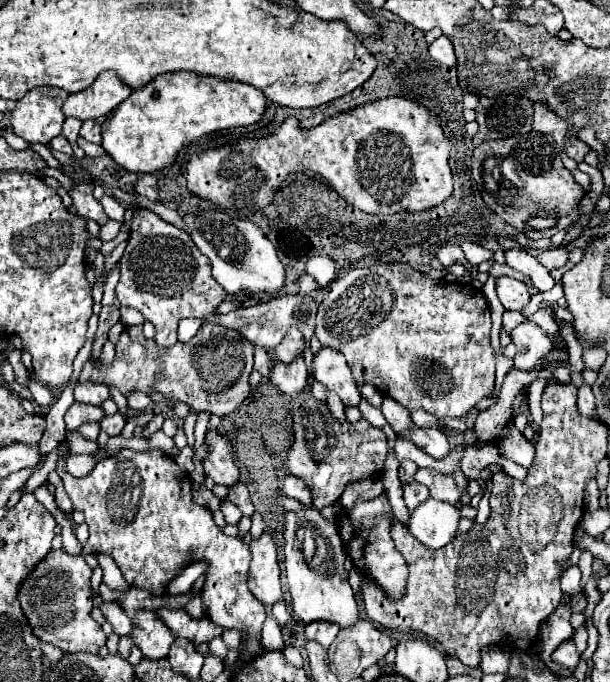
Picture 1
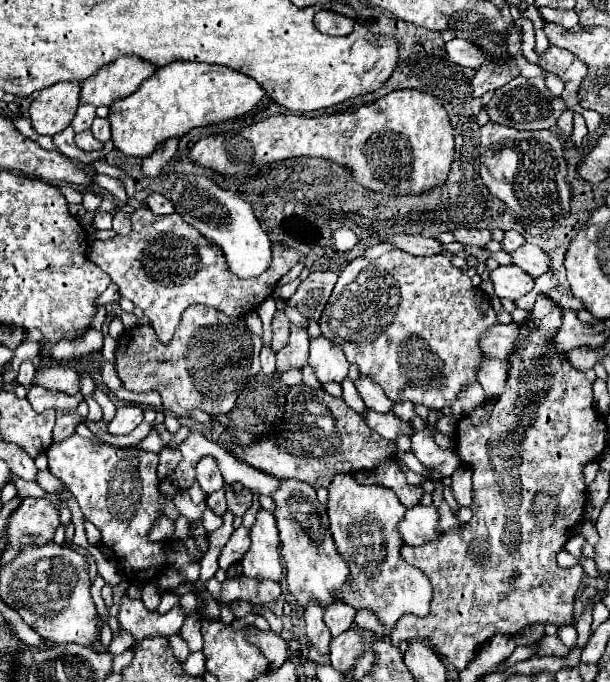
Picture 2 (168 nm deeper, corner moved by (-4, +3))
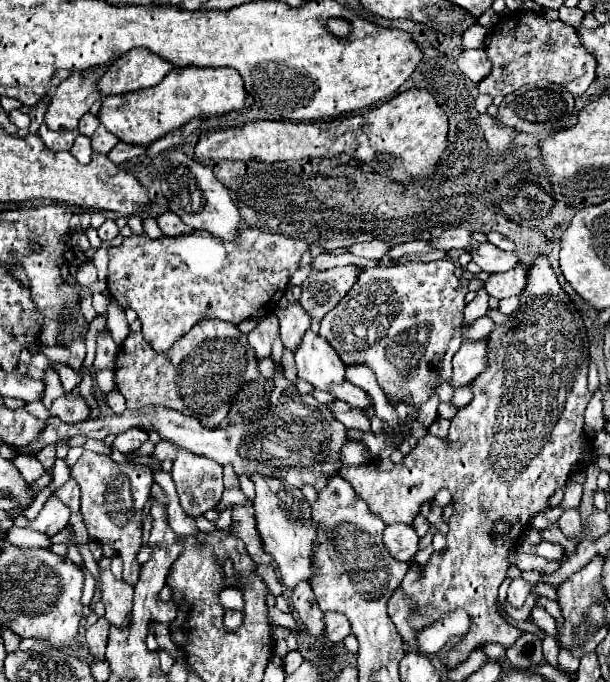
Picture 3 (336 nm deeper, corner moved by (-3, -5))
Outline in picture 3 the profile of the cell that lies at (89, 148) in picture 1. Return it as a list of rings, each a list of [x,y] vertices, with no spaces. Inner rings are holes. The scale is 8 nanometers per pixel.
[[[78,135],[74,145],[72,145],[72,155],[80,161],[80,163],[90,163],[92,159],[92,149],[90,149],[90,139],[84,135]]]

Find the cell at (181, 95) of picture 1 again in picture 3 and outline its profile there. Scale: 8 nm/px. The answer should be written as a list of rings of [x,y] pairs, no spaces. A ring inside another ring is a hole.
[[[172,69],[158,85],[138,89],[124,95],[112,95],[102,101],[98,119],[128,145],[148,147],[160,137],[184,127],[192,119],[210,119],[214,115],[242,111],[246,105],[246,91],[242,77],[234,69]]]

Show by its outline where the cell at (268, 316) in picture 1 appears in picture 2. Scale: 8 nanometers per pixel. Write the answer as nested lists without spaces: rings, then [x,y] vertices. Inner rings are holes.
[[[313,271],[307,279],[301,281],[297,293],[287,303],[295,305],[303,317],[317,321],[325,303],[329,301],[337,279],[339,271]]]

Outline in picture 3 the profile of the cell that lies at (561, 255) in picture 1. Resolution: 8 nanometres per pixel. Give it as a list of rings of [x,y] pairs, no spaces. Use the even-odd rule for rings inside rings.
[[[482,243],[476,253],[472,253],[472,261],[486,273],[500,273],[516,267],[520,263],[516,253],[506,253],[492,243]]]

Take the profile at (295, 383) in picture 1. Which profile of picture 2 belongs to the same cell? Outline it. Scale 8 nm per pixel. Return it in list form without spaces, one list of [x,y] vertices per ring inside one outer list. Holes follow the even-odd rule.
[[[291,325],[289,343],[277,353],[277,373],[283,373],[291,367],[307,365],[309,355],[309,335],[303,325]]]

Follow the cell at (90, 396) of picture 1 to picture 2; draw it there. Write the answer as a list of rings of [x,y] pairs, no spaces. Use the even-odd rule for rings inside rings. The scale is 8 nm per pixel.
[[[51,365],[37,369],[33,385],[41,385],[49,391],[63,391],[67,395],[79,393],[79,373],[69,365]]]

